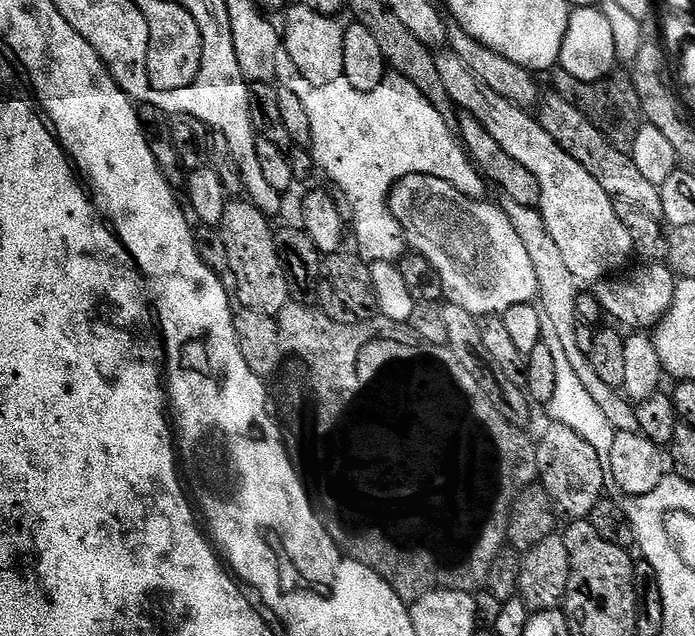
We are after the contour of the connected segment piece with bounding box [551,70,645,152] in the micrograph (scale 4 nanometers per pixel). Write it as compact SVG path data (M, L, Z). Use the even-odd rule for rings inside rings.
M562 70L553 71L551 76L558 95L574 105L615 148L628 152L634 146L634 138L638 138L638 130L645 119L638 102L638 90L627 75L613 74L598 82L582 82Z

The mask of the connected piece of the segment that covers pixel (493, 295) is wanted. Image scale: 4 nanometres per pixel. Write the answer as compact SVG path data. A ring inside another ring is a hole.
M408 175L395 183L387 198L388 209L391 217L403 228L404 239L407 247L417 257L426 255L426 224L483 224L484 227L492 226L497 229L496 238L503 238L504 250L498 250L498 268L496 268L496 252L490 252L490 256L480 256L480 258L490 258L488 262L480 264L434 264L429 269L440 268L440 275L437 281L442 284L442 290L449 305L455 308L466 310L474 317L484 315L496 315L503 317L503 314L520 304L531 303L538 295L536 272L532 261L525 249L521 239L516 235L516 231L510 226L510 220L499 207L493 203L488 204L486 200L473 200L466 197L460 190L456 190L452 184L440 180L440 178L430 175Z

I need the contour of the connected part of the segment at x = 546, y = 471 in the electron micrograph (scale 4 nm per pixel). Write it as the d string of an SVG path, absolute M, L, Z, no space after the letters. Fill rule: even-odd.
M555 422L549 425L544 437L536 444L539 483L544 485L548 499L563 515L565 512L568 518L591 517L594 506L605 495L606 464L602 459L601 449L578 438L578 434L574 434L574 430L566 426Z

